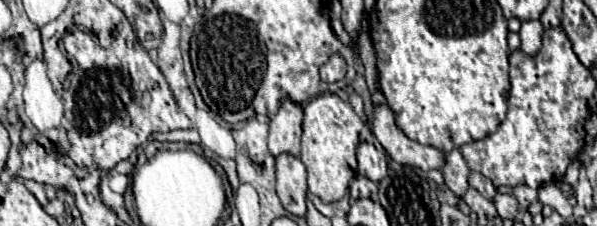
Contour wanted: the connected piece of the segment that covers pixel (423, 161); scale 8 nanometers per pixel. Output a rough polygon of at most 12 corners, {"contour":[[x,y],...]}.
{"contour":[[387,103],[373,105],[373,135],[397,163],[441,169],[439,149],[411,141]]}

